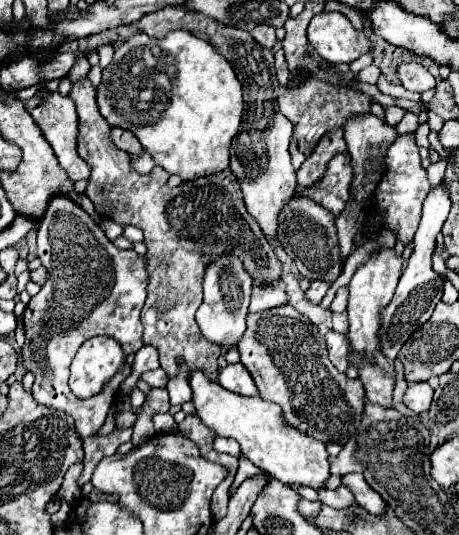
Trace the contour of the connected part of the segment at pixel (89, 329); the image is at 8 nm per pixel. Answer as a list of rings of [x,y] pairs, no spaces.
[[[63,194],[49,200],[47,212],[39,220],[37,252],[47,268],[47,280],[41,286],[41,292],[31,298],[23,314],[23,368],[35,376],[31,388],[35,400],[47,408],[67,412],[75,420],[75,430],[81,440],[93,438],[103,426],[119,384],[131,374],[131,368],[123,366],[119,376],[115,374],[103,392],[81,400],[67,386],[69,364],[77,348],[97,334],[119,340],[125,354],[135,354],[143,346],[143,324],[139,314],[147,300],[149,286],[147,256],[141,256],[135,250],[115,248],[99,224]]]

